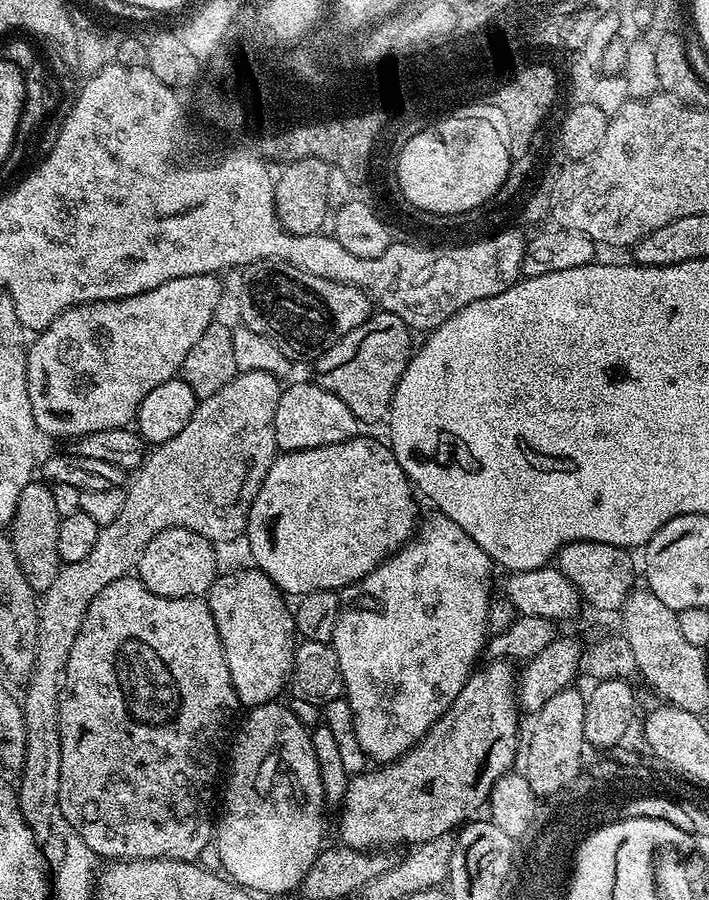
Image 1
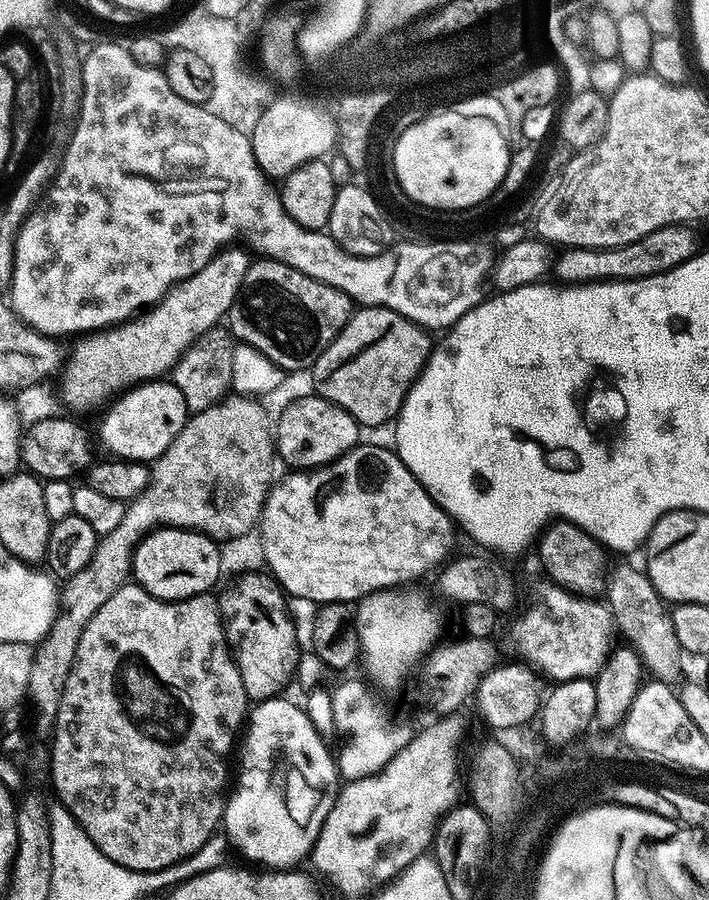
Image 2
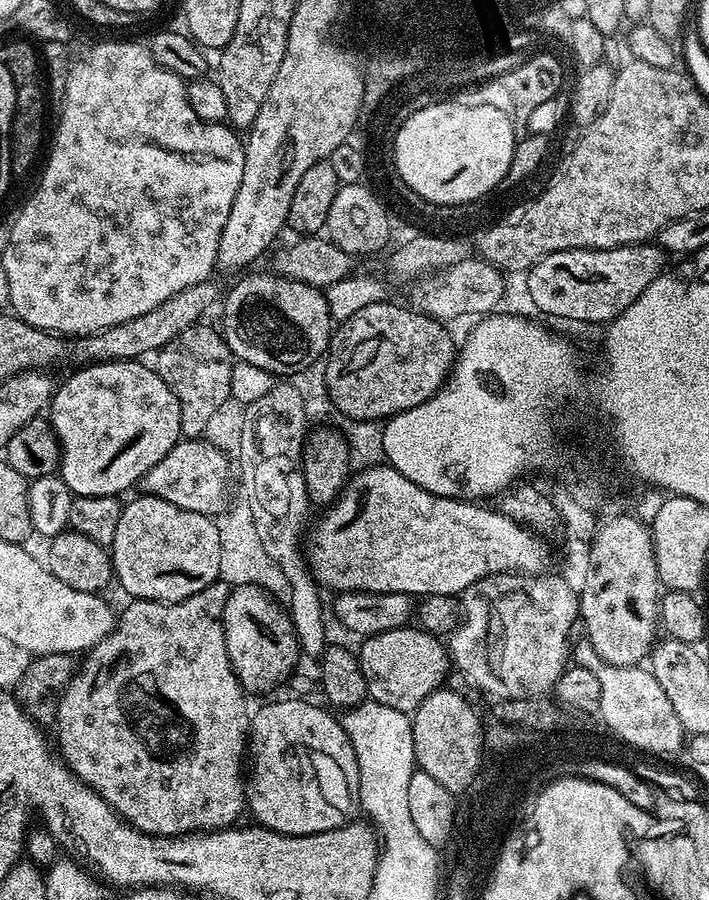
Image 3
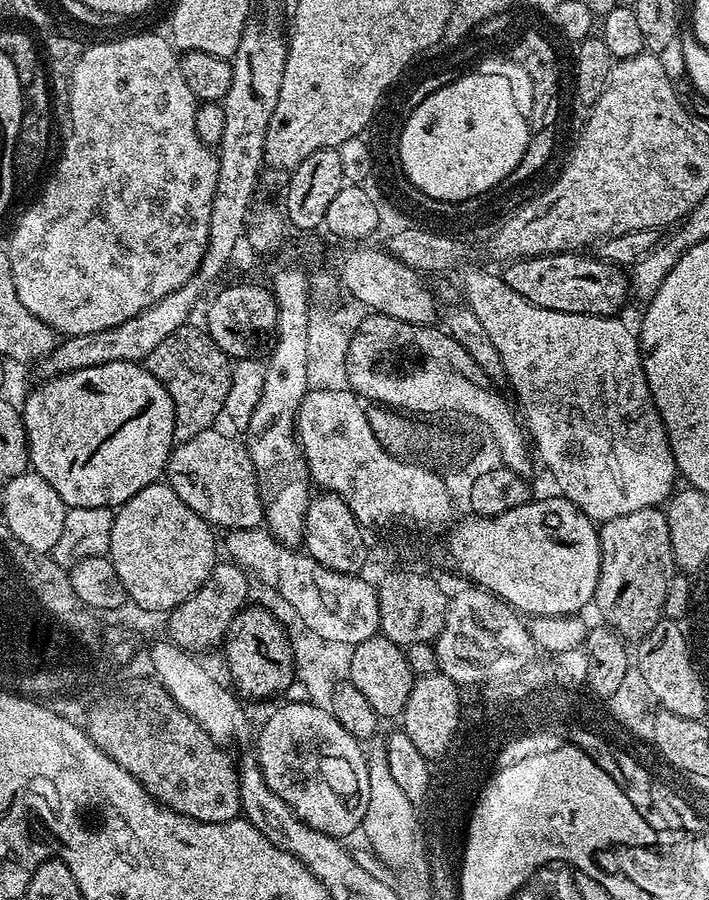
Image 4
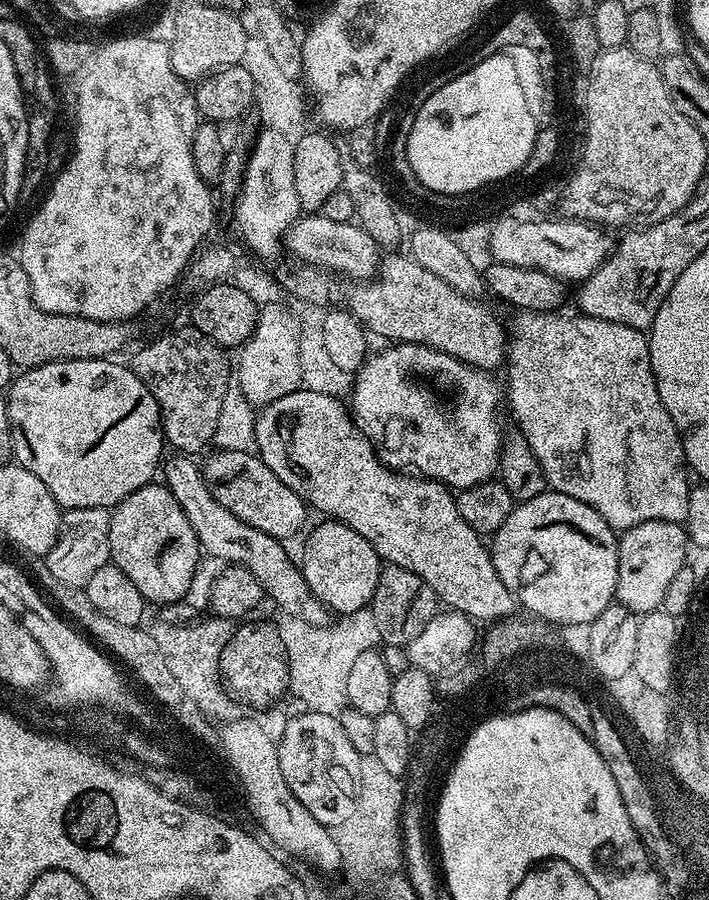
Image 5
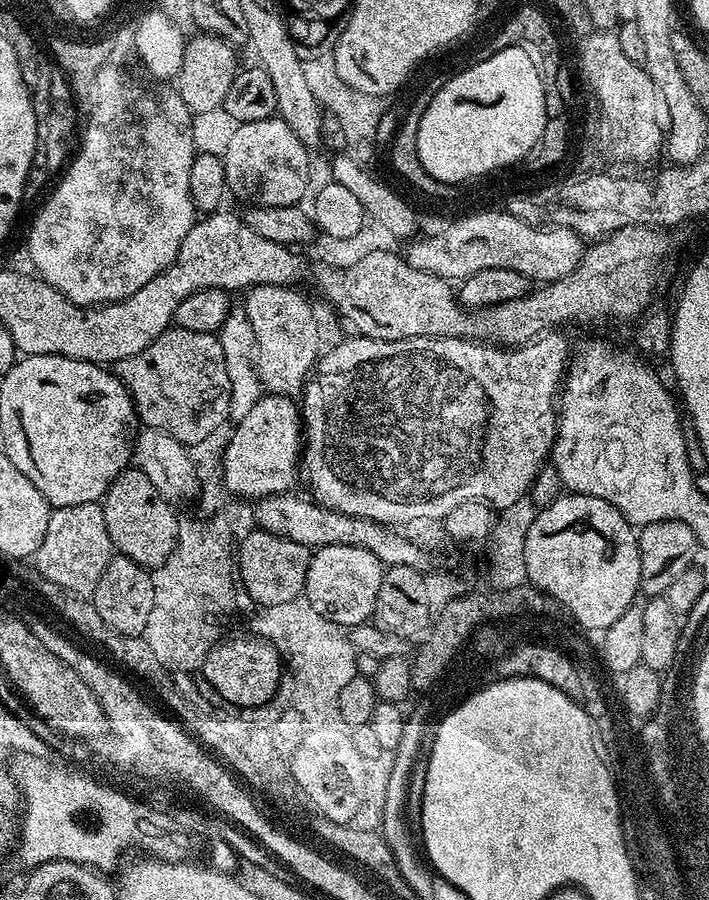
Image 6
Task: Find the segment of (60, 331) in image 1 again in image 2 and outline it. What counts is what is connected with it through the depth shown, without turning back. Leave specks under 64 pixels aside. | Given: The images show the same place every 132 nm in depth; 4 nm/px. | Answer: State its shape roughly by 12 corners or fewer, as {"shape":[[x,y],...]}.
{"shape":[[221,248],[139,318],[85,335],[59,377],[94,408],[171,373],[232,309],[250,263]]}

